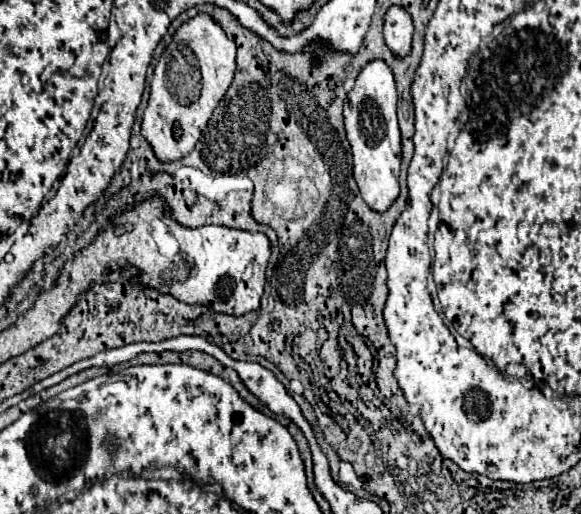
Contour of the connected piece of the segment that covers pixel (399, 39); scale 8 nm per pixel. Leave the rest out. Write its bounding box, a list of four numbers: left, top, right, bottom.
[383,6,413,56]

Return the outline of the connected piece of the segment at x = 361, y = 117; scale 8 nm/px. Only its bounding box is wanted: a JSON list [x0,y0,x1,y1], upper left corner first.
[343,60,401,210]

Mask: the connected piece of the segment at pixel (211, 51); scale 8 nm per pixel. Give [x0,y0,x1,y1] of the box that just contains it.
[141,12,237,162]

